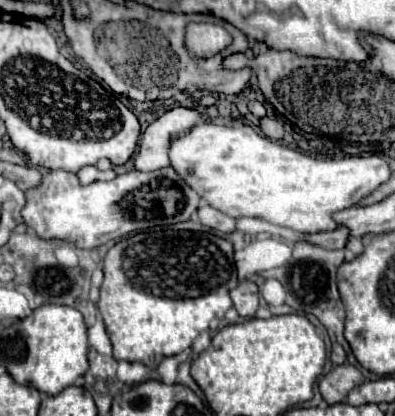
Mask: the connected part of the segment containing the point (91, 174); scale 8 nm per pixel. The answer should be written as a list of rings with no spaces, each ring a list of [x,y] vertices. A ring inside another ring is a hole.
[[[86,166],[78,172],[78,178],[82,184],[90,184],[90,182],[96,182],[96,180],[114,180],[118,176],[118,172],[114,168],[110,170],[98,170],[96,166]]]

